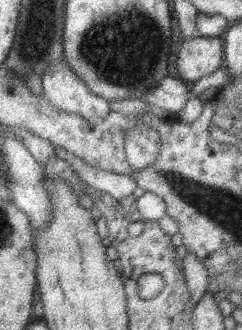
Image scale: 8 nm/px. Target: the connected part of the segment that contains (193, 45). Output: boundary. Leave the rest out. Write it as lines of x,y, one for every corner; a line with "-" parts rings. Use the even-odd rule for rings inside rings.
190,38
190,40
184,40
180,46
176,70
180,78
191,83
201,76
210,74
218,67
222,67
223,59
221,38

